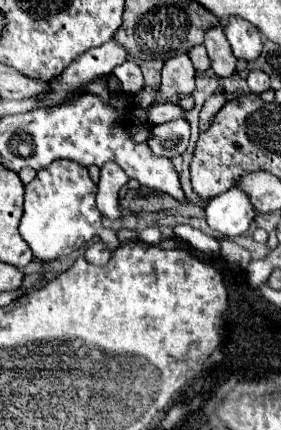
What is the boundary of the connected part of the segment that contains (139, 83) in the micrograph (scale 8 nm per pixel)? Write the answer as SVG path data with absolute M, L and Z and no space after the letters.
M127 60L114 68L113 75L121 81L125 92L136 95L145 86L142 71L133 60Z

